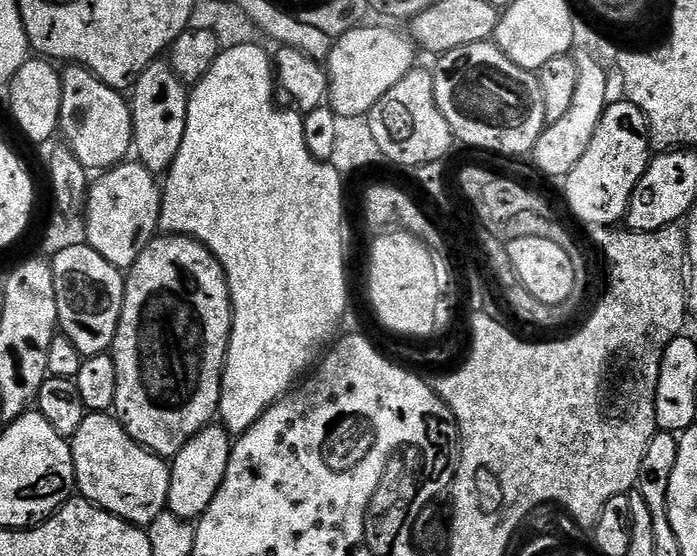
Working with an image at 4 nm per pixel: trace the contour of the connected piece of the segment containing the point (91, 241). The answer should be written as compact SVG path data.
M121 162L91 181L82 217L83 231L88 231L86 243L121 270L131 268L160 226L162 188L157 177L138 162L128 163Z

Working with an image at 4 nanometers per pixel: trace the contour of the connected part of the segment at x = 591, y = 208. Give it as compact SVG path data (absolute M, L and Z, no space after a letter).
M617 100L617 104L609 103L602 122L598 122L598 130L594 130L594 138L590 138L590 146L586 146L586 154L578 158L578 166L563 181L569 210L582 223L596 228L619 225L616 223L627 217L628 203L650 159L647 118L628 100Z

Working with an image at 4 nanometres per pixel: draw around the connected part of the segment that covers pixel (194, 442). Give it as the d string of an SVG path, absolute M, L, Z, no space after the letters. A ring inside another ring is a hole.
M213 422L208 427L201 428L198 435L190 438L186 446L182 446L178 455L171 457L167 511L172 512L178 519L199 521L210 502L214 502L214 494L218 494L226 478L226 466L230 466L233 443L228 429Z

